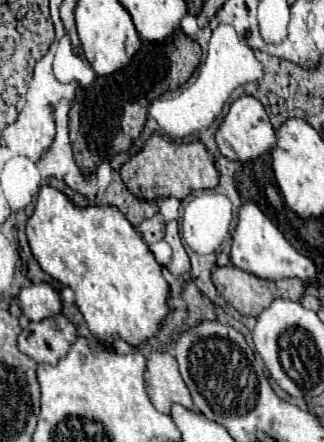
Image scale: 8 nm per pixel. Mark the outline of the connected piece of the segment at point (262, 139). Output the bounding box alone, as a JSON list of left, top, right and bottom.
[215,94,275,162]

